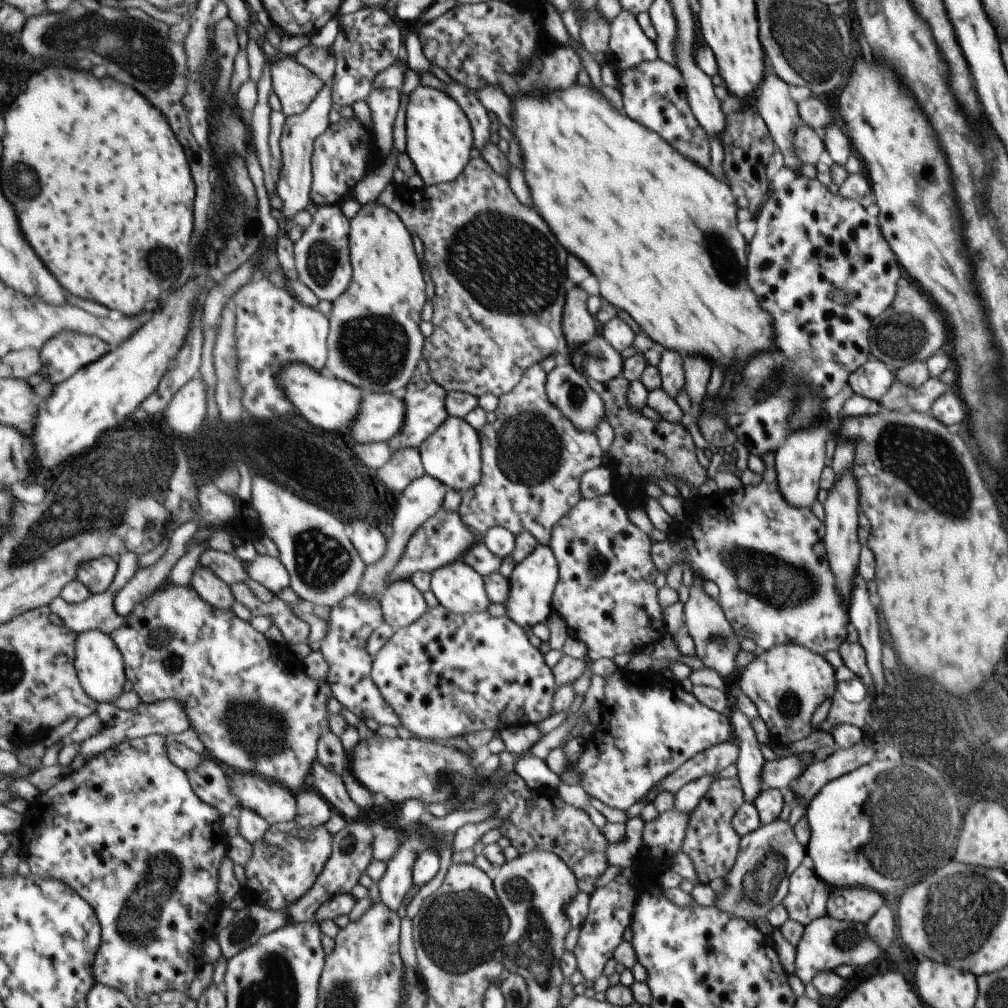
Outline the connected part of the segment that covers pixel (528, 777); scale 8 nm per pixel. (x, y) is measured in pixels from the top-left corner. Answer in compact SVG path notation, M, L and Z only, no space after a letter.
M533 754L519 758L514 765L514 772L525 781L527 788L537 791L540 788L556 788L560 777L553 774L544 760L540 760Z

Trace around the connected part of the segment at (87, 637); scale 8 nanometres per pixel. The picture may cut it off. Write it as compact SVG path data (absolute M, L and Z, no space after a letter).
M99 629L82 632L76 640L76 668L83 688L97 701L114 701L123 692L128 680L126 662L122 650L115 644L114 638Z

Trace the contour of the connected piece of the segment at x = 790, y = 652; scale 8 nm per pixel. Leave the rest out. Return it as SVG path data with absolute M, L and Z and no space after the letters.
M778 644L769 650L755 656L753 661L744 666L745 669L738 676L740 692L743 693L755 705L757 714L765 723L768 732L774 733L779 742L789 744L795 740L801 740L809 734L809 718L813 710L825 700L831 698L835 690L835 681L831 666L821 658L819 653L811 652L810 649L798 644Z

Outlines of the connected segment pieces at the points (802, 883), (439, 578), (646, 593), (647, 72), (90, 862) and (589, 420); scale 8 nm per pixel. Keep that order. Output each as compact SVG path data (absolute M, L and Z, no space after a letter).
M801 862L789 875L788 891L781 902L788 918L803 926L825 916L825 900L829 900L827 886L813 871Z
M462 560L436 568L430 574L430 590L439 605L458 615L483 612L491 603L481 575Z
M613 495L582 498L550 531L548 546L558 561L558 582L553 592L552 608L566 622L567 636L585 644L589 661L612 659L617 654L633 655L663 638L667 630L661 617L662 609L657 603L658 588L654 580L658 569L653 568L653 556L649 556L652 544L639 528L627 520L625 510L617 504Z
M657 58L641 61L631 68L618 72L617 90L622 98L622 110L631 120L658 133L671 148L701 168L709 164L709 144L702 125L695 120L689 101L685 100L682 73L675 65Z
M152 734L138 741L119 743L89 759L81 769L72 771L39 797L37 805L31 806L25 814L20 830L21 854L29 863L32 874L43 880L55 877L71 885L98 912L102 924L102 946L94 962L97 983L122 990L137 1006L146 1006L153 994L163 994L167 990L172 990L178 997L187 994L191 982L197 976L197 970L203 964L203 940L218 932L219 912L227 907L226 900L220 893L220 866L227 856L229 839L223 830L223 814L194 791L188 774L167 754L166 741L164 736Z
M573 365L555 366L548 372L545 390L550 403L579 431L594 435L597 424L605 420L602 398Z

